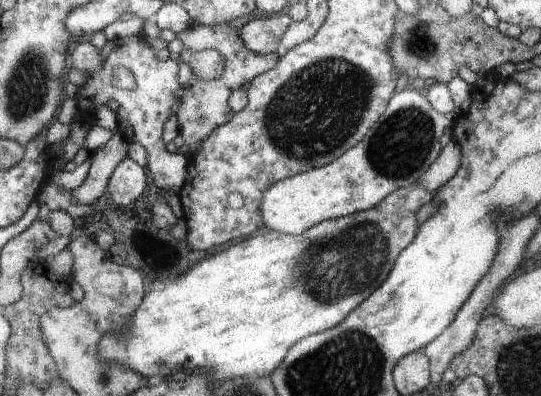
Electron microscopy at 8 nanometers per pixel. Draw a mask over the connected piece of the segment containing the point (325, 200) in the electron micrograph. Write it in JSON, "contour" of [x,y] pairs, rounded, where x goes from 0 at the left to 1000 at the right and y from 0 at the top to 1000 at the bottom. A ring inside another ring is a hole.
{"contour":[[[745,227],[745,232],[728,237],[701,306],[675,338],[675,348],[660,369],[641,379],[623,404],[616,404],[601,419],[590,419],[590,424],[579,424],[536,449],[516,455],[486,485],[479,551],[486,556],[488,583],[510,583],[534,593],[556,591],[556,586],[571,581],[575,571],[601,556],[632,551],[656,535],[684,530],[704,515],[726,480],[769,465],[811,396],[817,384],[815,343],[826,323],[837,323],[845,301],[847,285],[843,280],[826,290],[815,290],[808,283],[787,253],[780,230]]]}

